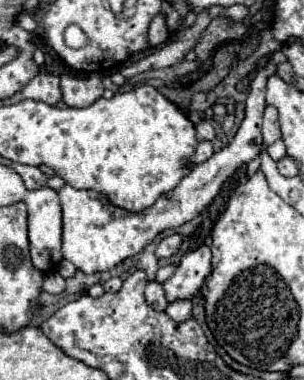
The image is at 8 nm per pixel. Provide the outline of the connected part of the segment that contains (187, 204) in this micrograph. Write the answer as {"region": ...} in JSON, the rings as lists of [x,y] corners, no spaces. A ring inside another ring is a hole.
{"region":[[[268,63],[258,75],[254,77],[248,97],[246,97],[246,115],[230,141],[224,149],[216,151],[208,161],[196,165],[188,177],[180,181],[180,185],[170,193],[160,197],[152,207],[140,211],[140,213],[124,213],[108,203],[102,195],[94,191],[80,191],[70,185],[64,185],[60,193],[62,203],[62,253],[64,259],[76,265],[78,271],[90,275],[90,273],[102,273],[110,271],[118,263],[126,261],[128,257],[138,255],[152,239],[166,231],[176,229],[188,221],[192,221],[196,215],[200,215],[220,193],[220,187],[232,173],[242,165],[250,163],[260,151],[262,151],[262,113],[266,107],[266,79],[276,73],[276,65]]]}

